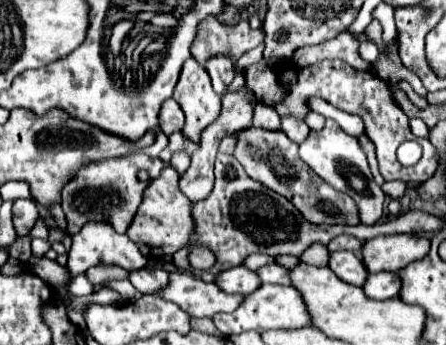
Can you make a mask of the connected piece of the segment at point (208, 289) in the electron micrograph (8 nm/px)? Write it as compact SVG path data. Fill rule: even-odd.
M171 271L167 289L153 293L167 301L177 303L191 317L213 317L221 311L233 311L239 307L243 295L227 295L215 283L205 283L199 277L183 271Z

